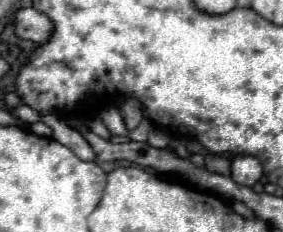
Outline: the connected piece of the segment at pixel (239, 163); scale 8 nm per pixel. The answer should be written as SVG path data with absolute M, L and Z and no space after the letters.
M235 156L233 164L231 164L231 178L237 184L243 186L253 186L263 174L263 166L257 158L251 156Z

